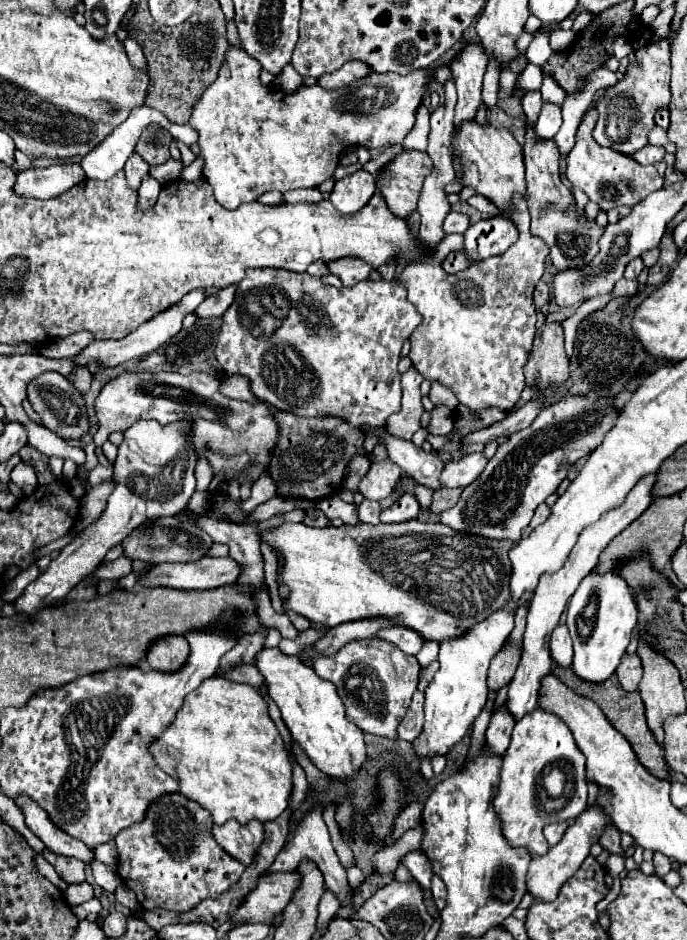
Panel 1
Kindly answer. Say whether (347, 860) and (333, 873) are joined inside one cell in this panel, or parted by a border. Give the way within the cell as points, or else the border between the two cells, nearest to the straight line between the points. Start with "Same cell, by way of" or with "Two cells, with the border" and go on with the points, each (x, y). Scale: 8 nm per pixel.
Two cells, with the border (324, 809), (322, 817), (328, 828), (332, 846), (336, 851), (340, 864), (346, 870)

